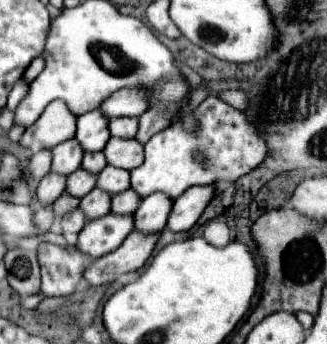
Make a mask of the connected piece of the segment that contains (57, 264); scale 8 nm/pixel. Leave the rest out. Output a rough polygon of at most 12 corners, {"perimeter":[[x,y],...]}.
{"perimeter":[[40,242],[42,294],[70,296],[84,254]]}

